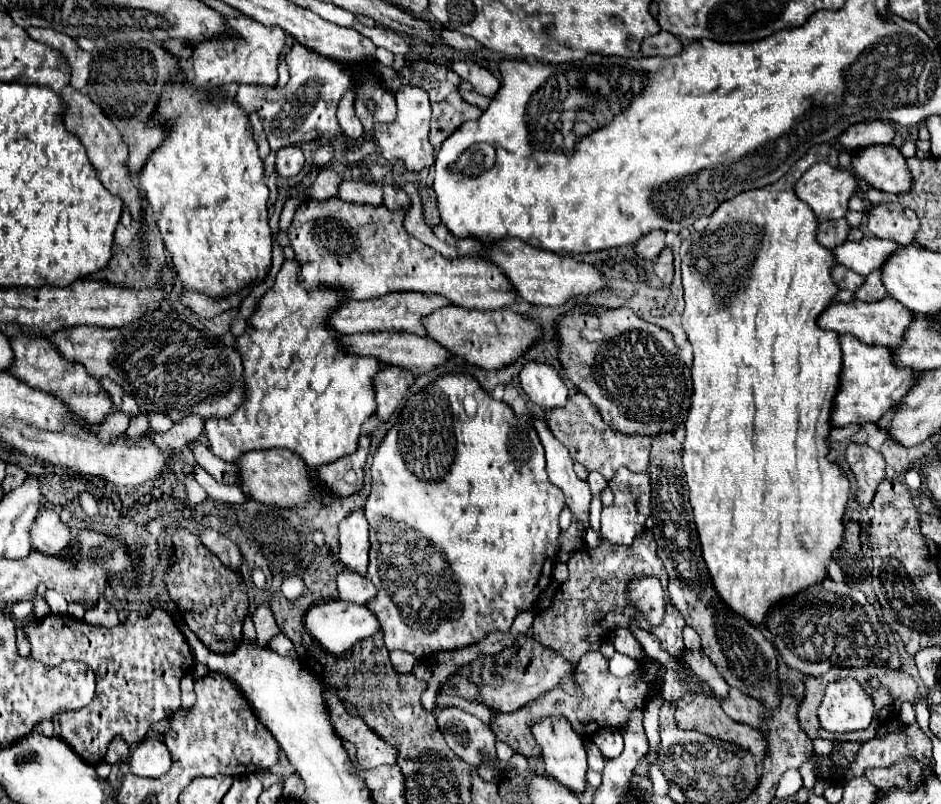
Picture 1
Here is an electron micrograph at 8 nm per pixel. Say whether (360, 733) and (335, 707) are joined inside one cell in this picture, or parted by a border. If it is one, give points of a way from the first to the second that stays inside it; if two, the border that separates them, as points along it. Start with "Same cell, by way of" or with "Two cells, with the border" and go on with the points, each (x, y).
Same cell, by way of (357, 739), (335, 718)

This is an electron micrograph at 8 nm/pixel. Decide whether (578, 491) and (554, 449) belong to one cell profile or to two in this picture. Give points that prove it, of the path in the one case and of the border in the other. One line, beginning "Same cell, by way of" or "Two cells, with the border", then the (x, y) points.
Same cell, by way of (570, 487)

